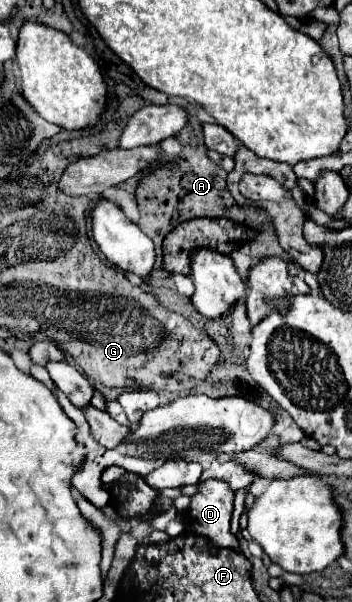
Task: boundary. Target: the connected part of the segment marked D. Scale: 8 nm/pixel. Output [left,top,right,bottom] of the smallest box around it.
[187,481,239,551]

